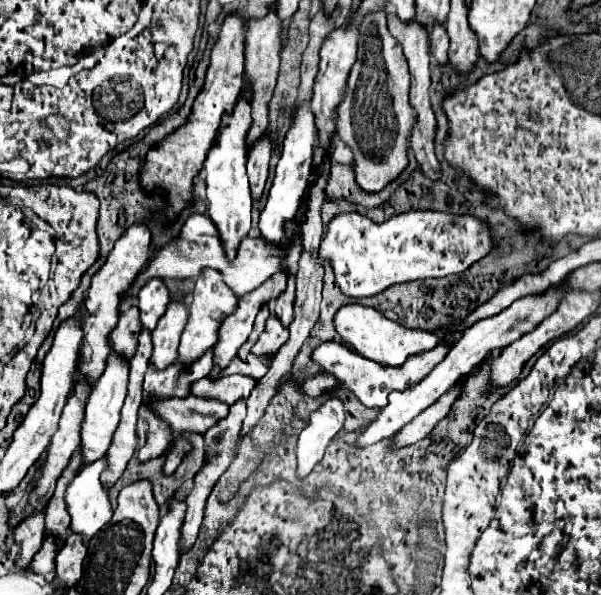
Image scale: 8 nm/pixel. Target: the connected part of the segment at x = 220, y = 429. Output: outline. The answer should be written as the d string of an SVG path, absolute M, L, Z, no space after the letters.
M238 400L230 406L230 412L226 418L218 420L206 434L204 434L204 444L206 444L206 460L202 464L202 468L198 470L198 474L194 476L194 488L192 492L188 494L186 498L186 504L188 504L188 512L186 512L186 518L184 518L184 526L182 526L182 542L180 542L180 548L190 548L198 536L198 530L200 530L200 524L202 524L202 518L204 518L204 506L206 506L206 498L208 494L212 492L214 484L218 482L218 478L226 472L226 468L232 464L232 460L236 458L236 450L238 450L238 440L240 440L240 432L242 432L242 422L244 422L244 416L246 416L246 400Z

